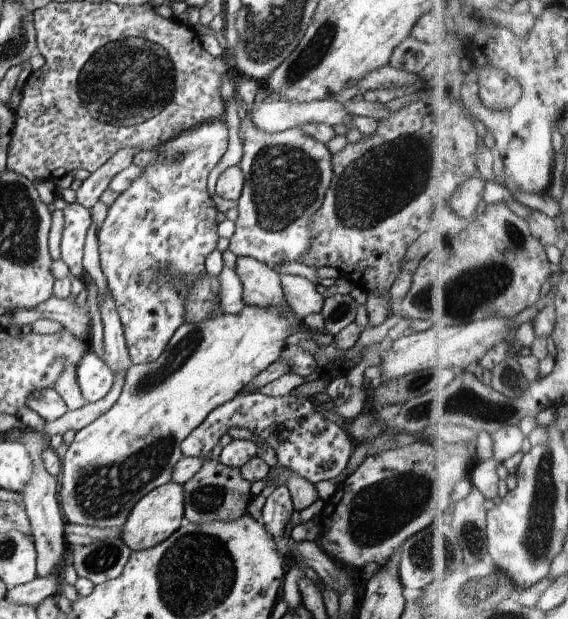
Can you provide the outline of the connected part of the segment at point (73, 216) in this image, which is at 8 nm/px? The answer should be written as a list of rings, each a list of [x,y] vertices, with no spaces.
[[[74,203],[69,204],[64,213],[65,230],[61,240],[61,259],[69,267],[71,277],[81,278],[85,273],[82,266],[85,238],[92,224],[90,210]]]

